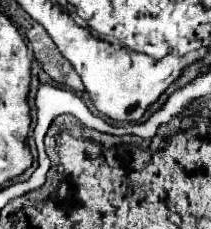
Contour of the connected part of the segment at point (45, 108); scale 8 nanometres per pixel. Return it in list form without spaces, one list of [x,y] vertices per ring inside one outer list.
[[[38,84],[38,92],[36,92],[36,110],[38,110],[38,118],[36,118],[36,128],[34,128],[34,140],[38,146],[38,154],[46,152],[44,150],[44,136],[48,126],[52,124],[52,120],[60,114],[72,114],[76,116],[84,126],[94,128],[98,132],[106,132],[106,134],[114,134],[114,136],[124,136],[124,134],[136,134],[140,138],[152,138],[156,134],[156,130],[144,130],[144,122],[136,122],[136,124],[126,124],[126,126],[116,126],[116,124],[108,124],[106,120],[94,116],[86,104],[82,102],[82,98],[78,98],[72,90],[68,88],[56,88],[52,84]]]

